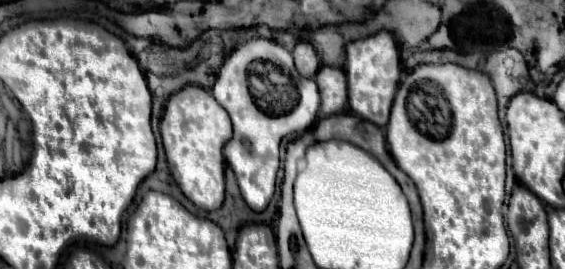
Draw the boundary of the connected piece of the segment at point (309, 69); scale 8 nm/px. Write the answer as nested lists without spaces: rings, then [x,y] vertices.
[[[298,41],[292,53],[294,53],[294,63],[296,63],[298,73],[302,73],[304,77],[314,77],[320,67],[320,57],[316,49],[312,47],[312,43]]]

